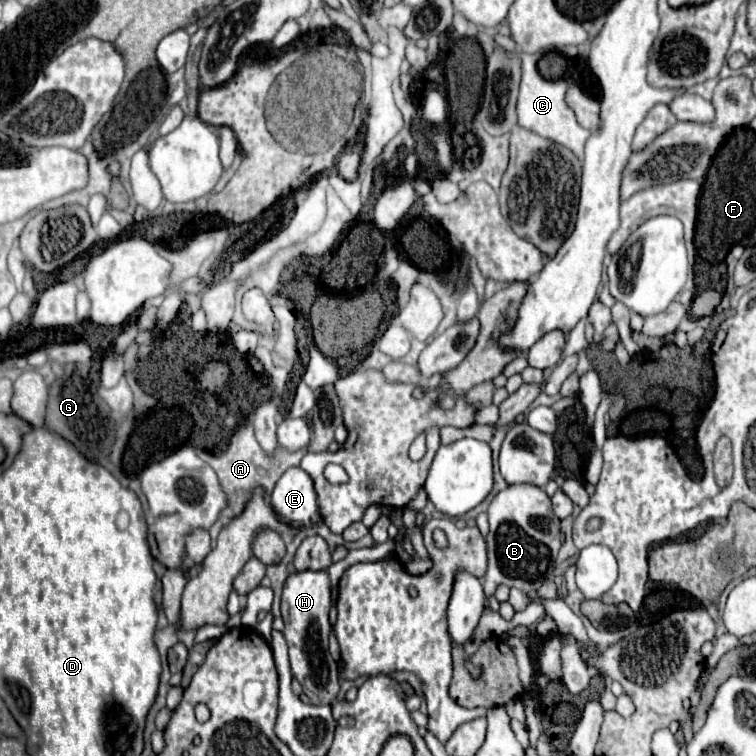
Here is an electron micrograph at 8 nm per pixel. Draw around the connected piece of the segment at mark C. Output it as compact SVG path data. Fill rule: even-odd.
M540 53L536 55L522 55L522 83L520 83L520 95L518 95L518 117L524 127L534 127L536 133L542 137L552 139L554 143L560 143L568 147L578 159L584 157L584 143L590 137L590 131L584 129L578 121L574 111L566 103L566 91L568 83L558 79L558 81L546 81L538 73L538 63Z

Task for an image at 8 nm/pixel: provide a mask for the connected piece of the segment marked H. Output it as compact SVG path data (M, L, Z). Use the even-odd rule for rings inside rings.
M302 571L286 579L282 593L282 619L284 619L284 637L290 649L290 667L292 675L302 685L304 695L312 705L330 705L340 691L336 661L328 651L328 633L330 633L330 579L326 571Z

